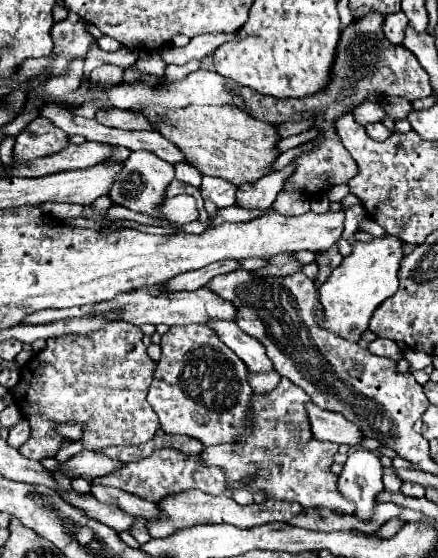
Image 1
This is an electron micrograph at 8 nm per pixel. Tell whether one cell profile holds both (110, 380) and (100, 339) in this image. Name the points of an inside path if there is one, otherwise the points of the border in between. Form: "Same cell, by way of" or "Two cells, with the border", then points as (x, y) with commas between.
Same cell, by way of (98, 364)

